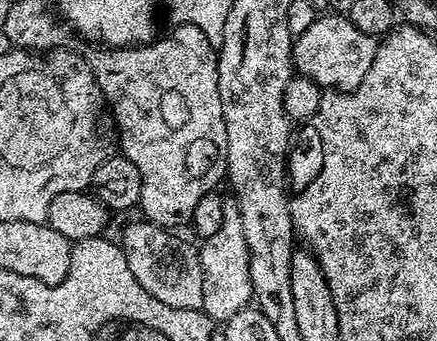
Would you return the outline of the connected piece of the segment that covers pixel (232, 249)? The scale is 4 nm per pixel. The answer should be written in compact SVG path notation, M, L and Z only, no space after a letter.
M234 198L224 199L225 218L217 234L202 241L199 248L201 274L205 282L205 298L201 311L209 318L225 322L237 314L237 310L252 303L251 279L249 278L249 250L245 246L245 230L241 227L241 214Z

